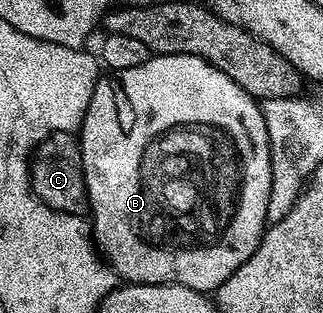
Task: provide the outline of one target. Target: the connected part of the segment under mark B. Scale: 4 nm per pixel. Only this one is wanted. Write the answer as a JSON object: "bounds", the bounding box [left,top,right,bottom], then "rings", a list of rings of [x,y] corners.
{"bounds":[80,54,272,292],"rings":[[[155,54],[136,68],[106,72],[99,77],[92,92],[92,100],[80,127],[82,143],[82,167],[86,191],[90,201],[88,211],[92,223],[92,237],[98,253],[107,266],[123,283],[136,286],[186,286],[199,292],[214,292],[218,287],[256,252],[262,235],[267,229],[266,209],[268,192],[272,188],[272,160],[268,128],[264,124],[261,105],[236,80],[232,80],[220,68],[208,64],[200,56],[191,54]]]}

